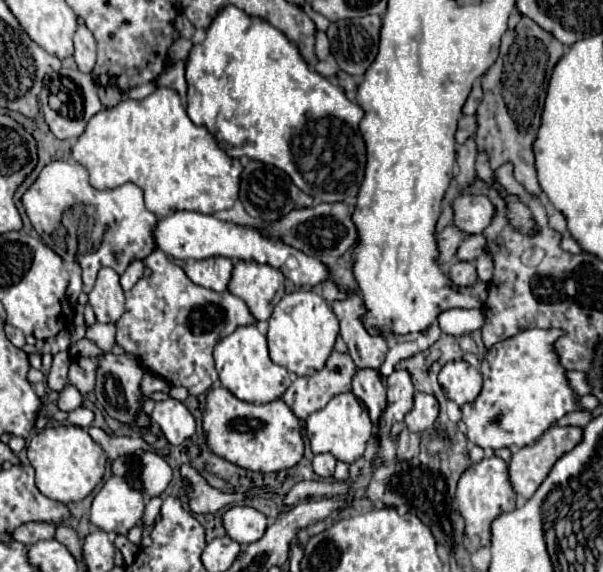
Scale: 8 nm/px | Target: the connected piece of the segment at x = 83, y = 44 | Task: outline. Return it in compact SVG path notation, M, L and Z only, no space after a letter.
M81 24L73 36L73 44L75 44L75 64L81 72L91 72L95 66L95 40L91 30Z

